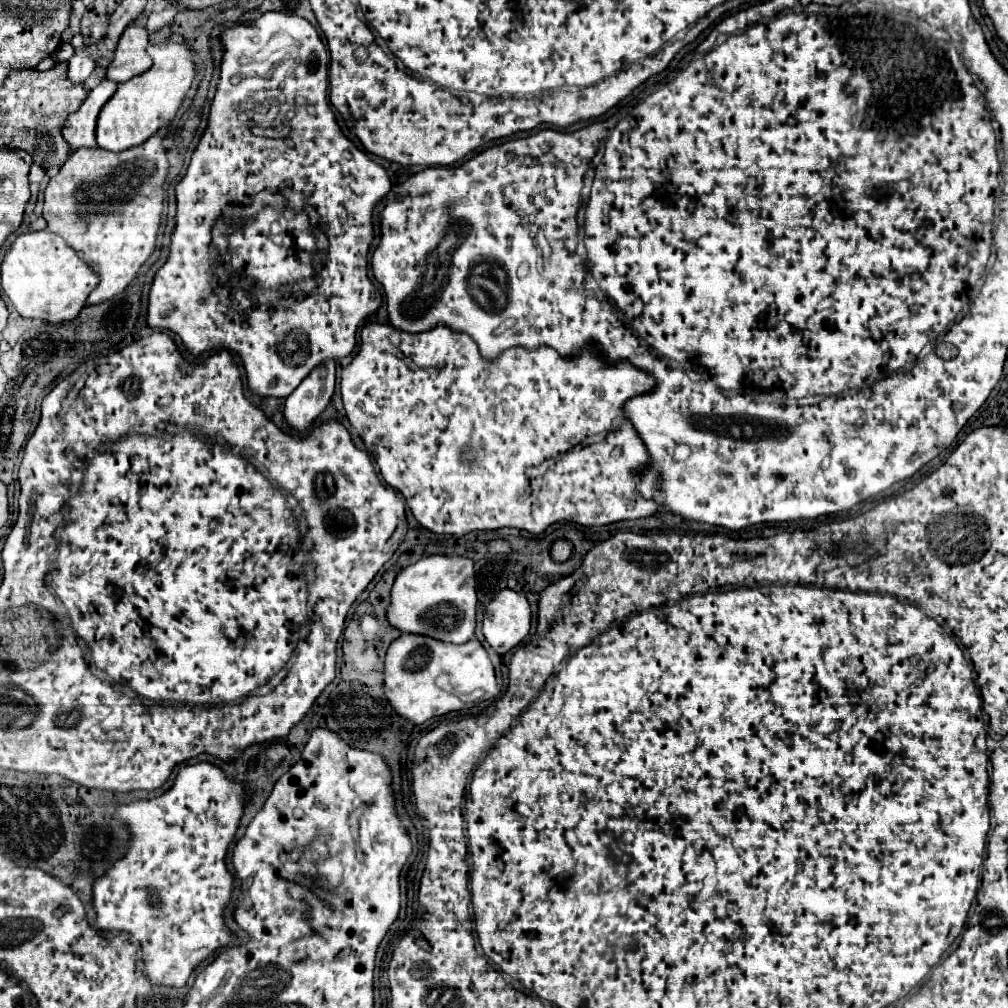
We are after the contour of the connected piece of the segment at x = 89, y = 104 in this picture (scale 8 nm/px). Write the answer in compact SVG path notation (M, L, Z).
M108 79L102 81L98 87L94 87L88 93L88 99L80 105L80 109L68 115L62 127L62 135L72 147L72 151L80 147L98 147L96 145L98 113L106 105L106 101L116 93L116 89L118 89L118 83L108 81Z

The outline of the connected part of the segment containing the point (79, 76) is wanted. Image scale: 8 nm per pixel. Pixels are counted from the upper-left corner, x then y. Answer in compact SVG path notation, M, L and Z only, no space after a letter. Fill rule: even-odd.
M74 55L70 61L68 61L68 77L72 81L86 81L88 75L94 71L96 67L96 61L88 55Z

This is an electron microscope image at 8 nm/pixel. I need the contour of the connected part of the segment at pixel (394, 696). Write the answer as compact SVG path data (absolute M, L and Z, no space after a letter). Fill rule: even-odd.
M400 635L386 651L384 695L392 709L412 725L420 725L432 717L442 717L450 711L464 709L464 703L458 695L468 695L476 689L482 689L488 697L498 697L500 693L492 661L476 639L470 639L464 645L450 645L422 635ZM442 673L448 673L450 685L456 693L446 693L436 685L436 679Z

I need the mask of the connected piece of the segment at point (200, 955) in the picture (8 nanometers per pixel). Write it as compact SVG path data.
M204 761L204 763L182 765L180 771L178 771L178 777L176 777L176 783L164 795L160 795L156 799L150 799L150 801L136 801L136 803L130 803L130 805L116 807L116 819L124 821L130 827L130 831L132 831L130 849L128 849L124 859L116 861L116 865L112 865L102 877L96 879L96 883L94 883L94 909L96 909L96 915L98 915L98 923L106 931L126 931L126 933L134 935L142 943L142 949L144 949L144 971L148 973L148 977L152 979L154 985L166 985L166 987L176 987L176 989L184 987L188 975L194 971L194 967L198 963L202 963L214 949L222 947L222 945L228 945L234 939L232 933L222 923L222 905L226 905L226 901L232 895L234 877L226 869L226 851L228 851L228 845L232 843L234 833L238 829L240 817L242 817L242 811L244 811L244 807L242 807L244 803L246 803L246 791L240 787L240 783L232 783L224 775L224 771L220 767Z

